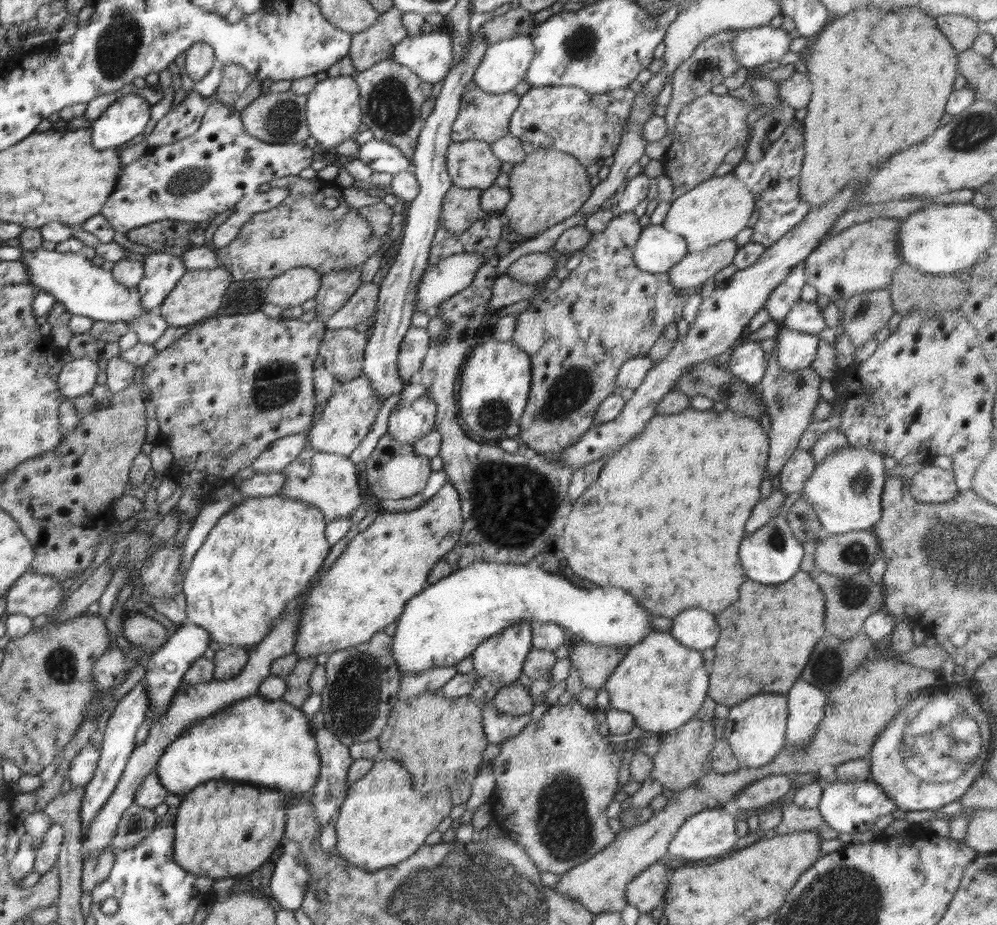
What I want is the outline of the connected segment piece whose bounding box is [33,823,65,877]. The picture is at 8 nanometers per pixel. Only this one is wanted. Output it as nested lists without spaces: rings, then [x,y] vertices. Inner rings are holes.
[[[53,823],[42,837],[40,846],[35,849],[34,872],[44,877],[52,867],[56,866],[64,840],[65,828],[61,824]]]

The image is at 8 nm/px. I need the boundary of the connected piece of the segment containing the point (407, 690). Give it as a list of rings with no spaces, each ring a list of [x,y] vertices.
[[[457,665],[430,668],[420,673],[401,675],[398,689],[398,701],[435,692],[442,688],[457,673]]]

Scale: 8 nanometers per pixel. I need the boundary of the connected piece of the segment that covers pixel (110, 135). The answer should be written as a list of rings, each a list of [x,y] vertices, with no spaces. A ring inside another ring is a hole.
[[[133,93],[116,99],[90,126],[95,148],[119,148],[142,134],[151,119],[150,109],[146,99]]]

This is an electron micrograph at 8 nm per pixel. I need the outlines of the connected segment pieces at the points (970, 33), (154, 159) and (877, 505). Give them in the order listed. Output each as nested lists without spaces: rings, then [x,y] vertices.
[[[940,15],[936,17],[936,22],[942,34],[958,52],[970,49],[980,33],[977,22],[964,15]]]
[[[213,99],[194,134],[172,144],[148,147],[144,155],[123,168],[117,191],[109,196],[110,202],[106,202],[106,210],[102,212],[102,216],[108,220],[115,232],[127,233],[133,228],[144,227],[145,224],[159,220],[176,219],[200,223],[211,221],[221,212],[232,211],[230,220],[224,221],[222,228],[218,228],[216,242],[216,246],[228,246],[253,214],[266,210],[266,206],[254,204],[259,186],[284,176],[300,174],[312,164],[312,149],[305,141],[270,144],[250,136],[250,133],[245,131],[239,112],[234,110],[232,105]]]
[[[844,446],[827,455],[801,488],[801,498],[812,505],[824,534],[870,530],[881,517],[882,493],[888,476],[882,454],[872,448]]]

